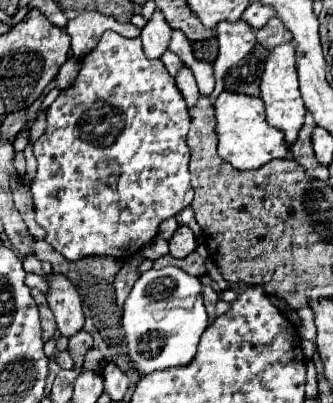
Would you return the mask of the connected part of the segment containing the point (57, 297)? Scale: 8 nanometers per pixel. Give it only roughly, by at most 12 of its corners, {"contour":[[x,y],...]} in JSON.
{"contour":[[49,273],[45,297],[65,337],[83,329],[77,289]]}

